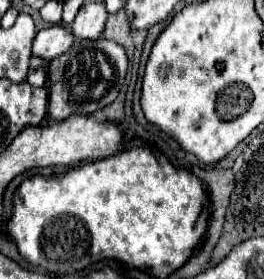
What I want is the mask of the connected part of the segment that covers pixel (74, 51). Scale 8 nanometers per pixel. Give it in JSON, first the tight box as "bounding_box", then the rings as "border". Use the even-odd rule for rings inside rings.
{"bounding_box":[48,37,128,121],"border":[[[104,37],[96,41],[78,41],[74,43],[68,53],[52,59],[48,63],[48,91],[50,103],[48,113],[52,121],[62,121],[74,113],[96,113],[110,105],[124,83],[128,71],[128,55],[122,45],[116,41],[104,41]]]}

